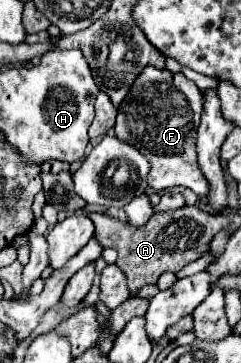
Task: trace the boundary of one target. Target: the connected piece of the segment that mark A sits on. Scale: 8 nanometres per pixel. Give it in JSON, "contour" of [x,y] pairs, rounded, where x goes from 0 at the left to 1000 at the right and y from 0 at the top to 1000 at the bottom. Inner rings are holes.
{"contour":[[[763,565],[730,581],[639,587],[598,625],[564,625],[564,631],[531,614],[506,614],[490,603],[407,592],[407,587],[382,587],[373,603],[398,625],[398,647],[407,647],[407,664],[423,669],[423,680],[465,680],[465,686],[490,691],[481,730],[523,758],[539,818],[564,818],[598,785],[647,785],[647,774],[672,752],[689,752],[689,747],[730,752],[763,730],[838,708],[855,697],[838,686],[871,686],[871,669],[880,669],[888,647],[913,642],[905,636],[905,609],[921,598],[871,592],[813,565],[797,565],[797,570]],[[822,664],[863,669],[863,675],[846,680]]]}

